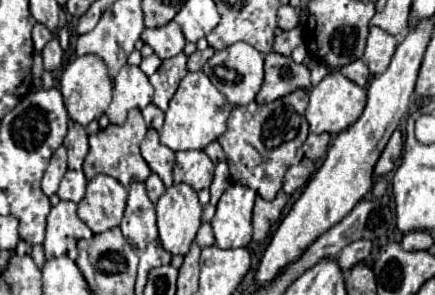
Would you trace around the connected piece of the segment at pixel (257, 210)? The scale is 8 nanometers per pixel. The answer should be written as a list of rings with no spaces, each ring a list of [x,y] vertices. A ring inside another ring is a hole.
[[[278,192],[278,196],[274,200],[264,200],[264,198],[256,198],[254,204],[254,216],[252,216],[252,226],[254,226],[254,240],[262,242],[268,234],[270,228],[282,218],[282,210],[288,202],[288,194],[286,192]]]

